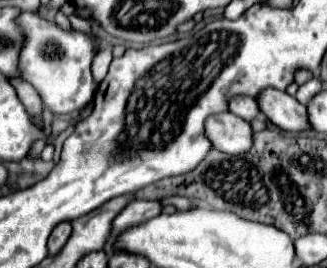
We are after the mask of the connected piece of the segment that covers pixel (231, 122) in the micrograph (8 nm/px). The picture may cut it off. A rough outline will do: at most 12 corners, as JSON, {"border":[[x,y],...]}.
{"border":[[223,112],[207,120],[213,148],[245,154],[253,146],[247,120]]}

